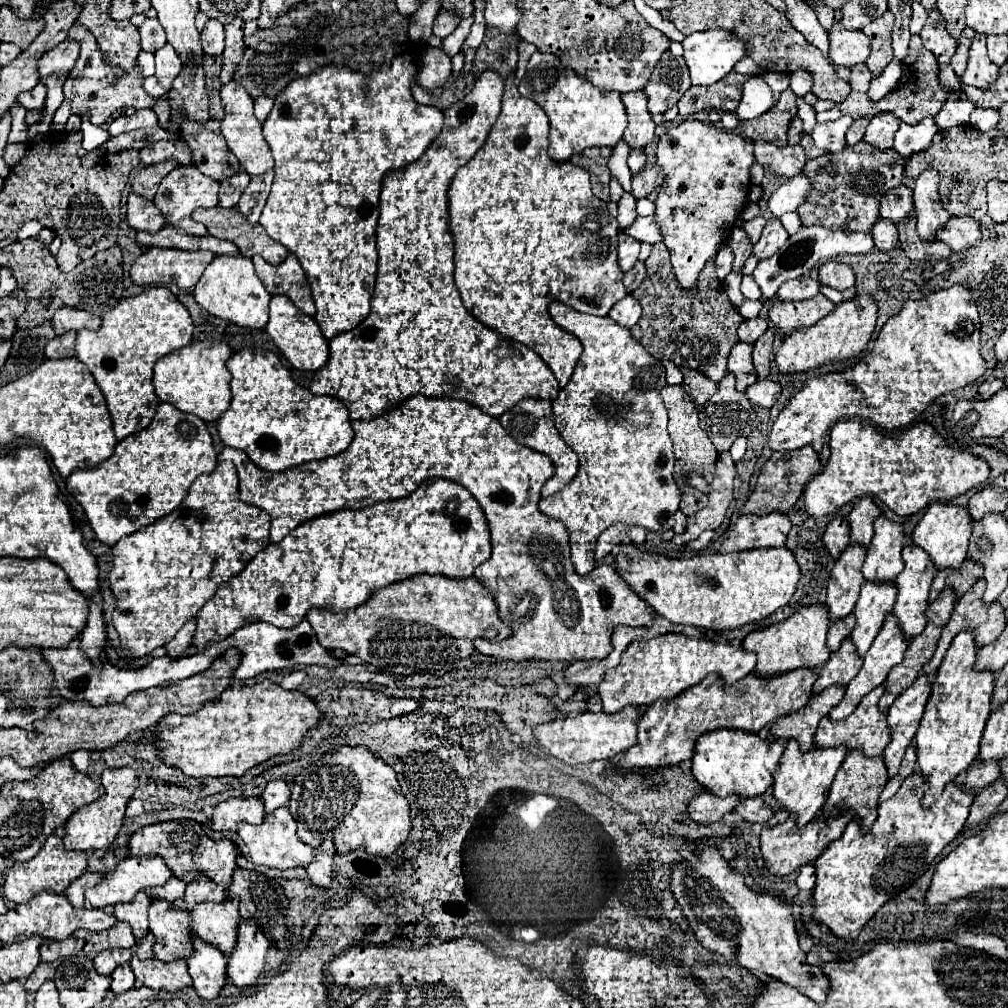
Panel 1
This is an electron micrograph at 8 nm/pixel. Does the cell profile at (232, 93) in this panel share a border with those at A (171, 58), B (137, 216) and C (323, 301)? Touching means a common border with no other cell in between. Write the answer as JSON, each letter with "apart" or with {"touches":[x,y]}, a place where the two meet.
{"A":"apart","B":"apart","C":{"touches":[267,146]}}

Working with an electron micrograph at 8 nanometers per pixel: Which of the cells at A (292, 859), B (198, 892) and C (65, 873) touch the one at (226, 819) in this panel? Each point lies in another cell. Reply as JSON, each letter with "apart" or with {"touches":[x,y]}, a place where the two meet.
{"A":{"touches":[251,824]},"B":"apart","C":"apart"}

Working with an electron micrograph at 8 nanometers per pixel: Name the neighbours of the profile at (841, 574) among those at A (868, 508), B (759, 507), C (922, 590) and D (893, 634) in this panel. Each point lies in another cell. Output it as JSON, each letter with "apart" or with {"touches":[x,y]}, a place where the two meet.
{"A":{"touches":[859,544]},"B":"apart","C":"apart","D":"apart"}

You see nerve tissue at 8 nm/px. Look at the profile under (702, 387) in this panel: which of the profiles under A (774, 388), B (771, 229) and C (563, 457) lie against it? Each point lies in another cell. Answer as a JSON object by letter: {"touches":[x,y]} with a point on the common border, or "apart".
{"A":"apart","B":"apart","C":"apart"}

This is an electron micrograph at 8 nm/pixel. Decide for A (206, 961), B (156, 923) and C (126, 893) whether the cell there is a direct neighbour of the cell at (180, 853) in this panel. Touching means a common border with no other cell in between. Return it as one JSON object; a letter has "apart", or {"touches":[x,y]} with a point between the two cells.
{"A":"apart","B":"apart","C":{"touches":[159,856]}}

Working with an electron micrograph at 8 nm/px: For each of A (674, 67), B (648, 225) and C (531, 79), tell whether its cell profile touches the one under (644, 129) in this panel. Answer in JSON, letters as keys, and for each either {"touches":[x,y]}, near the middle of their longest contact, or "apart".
{"A":{"touches":[646,103]},"B":"apart","C":{"touches":[626,113]}}

